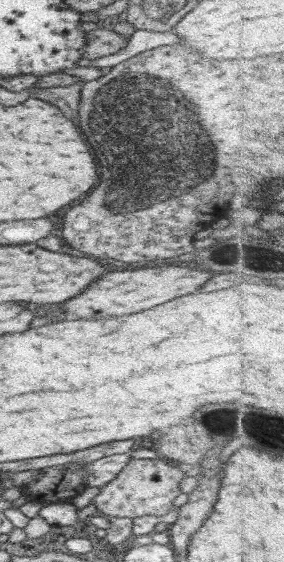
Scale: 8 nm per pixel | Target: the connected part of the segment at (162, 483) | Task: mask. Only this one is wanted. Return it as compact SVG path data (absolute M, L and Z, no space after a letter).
M163 457L155 459L134 459L126 463L125 469L112 479L112 482L102 485L99 493L92 499L98 514L104 517L142 517L153 515L160 517L172 507L172 499L180 495L178 485L187 475L177 467L171 467Z

